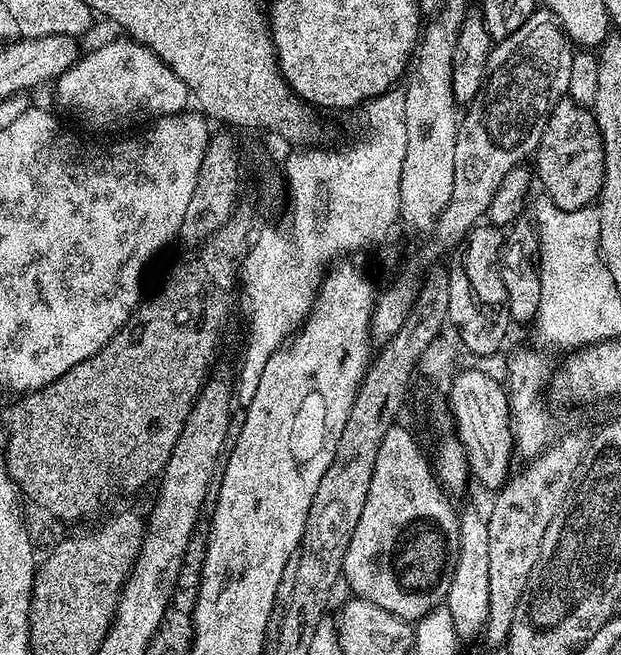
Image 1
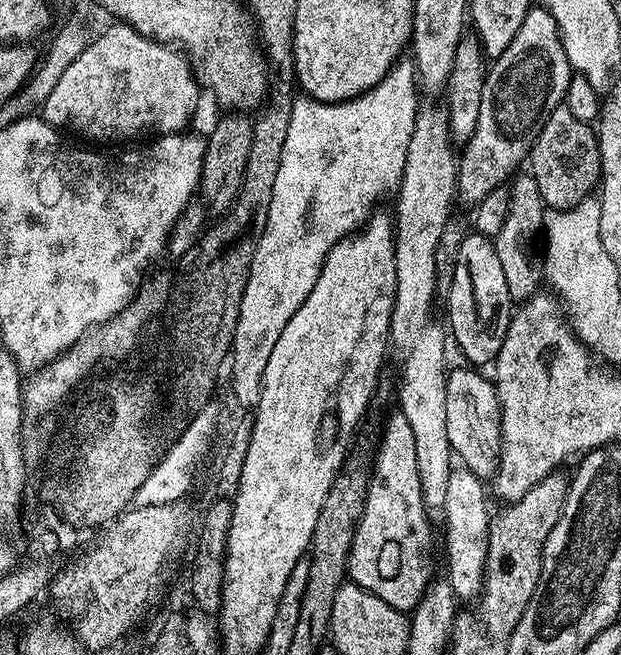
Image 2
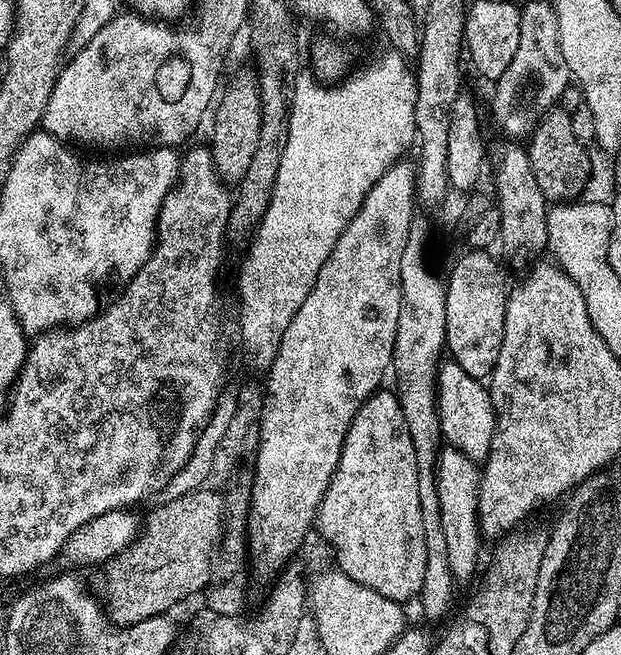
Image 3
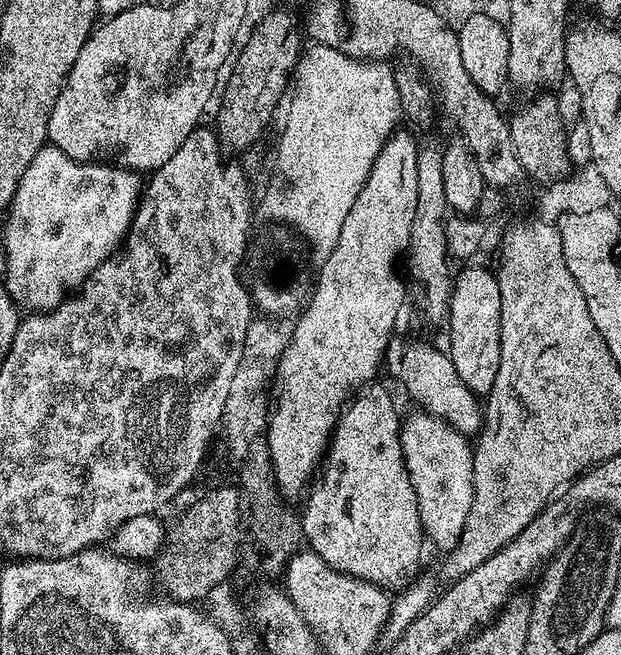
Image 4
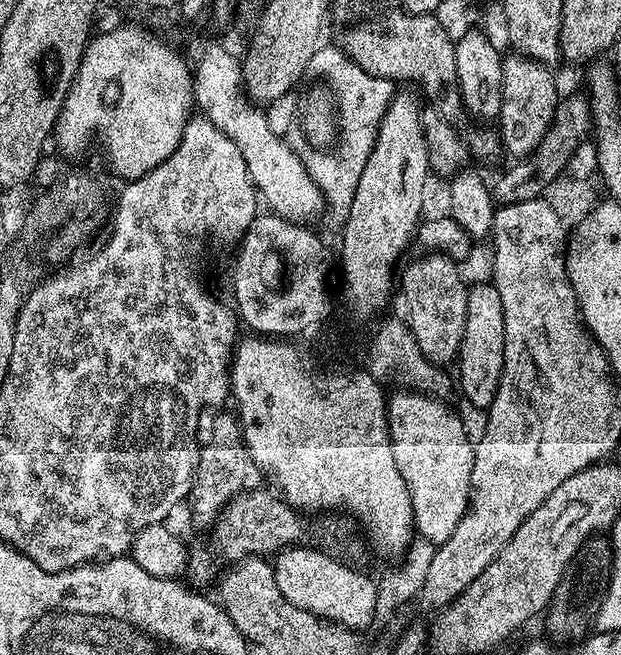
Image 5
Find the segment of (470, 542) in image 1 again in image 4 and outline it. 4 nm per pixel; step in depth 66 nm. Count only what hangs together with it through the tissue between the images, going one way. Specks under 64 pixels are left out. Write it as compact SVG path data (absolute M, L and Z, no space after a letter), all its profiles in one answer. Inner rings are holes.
M415 411L409 416L407 413L400 425L404 461L418 498L425 537L443 550L451 550L462 538L466 518L470 518L470 506L474 502L473 445L469 437L436 413Z

